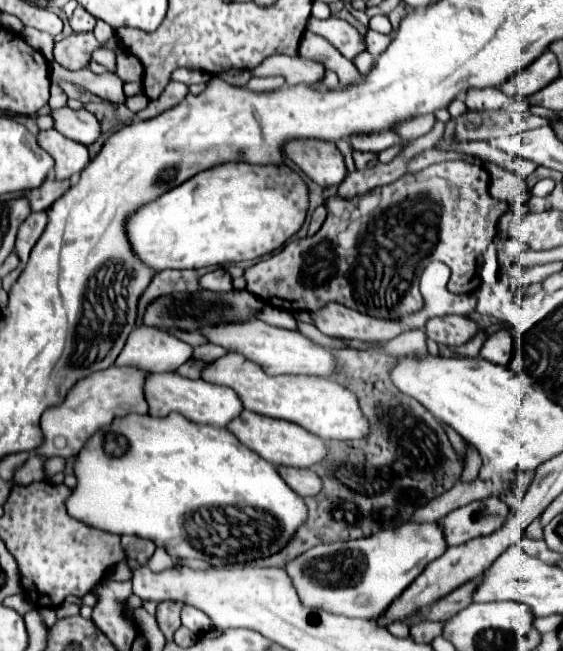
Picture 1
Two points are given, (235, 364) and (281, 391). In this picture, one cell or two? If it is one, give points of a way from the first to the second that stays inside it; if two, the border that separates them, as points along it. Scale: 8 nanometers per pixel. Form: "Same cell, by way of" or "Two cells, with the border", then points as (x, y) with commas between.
Same cell, by way of (257, 382)

